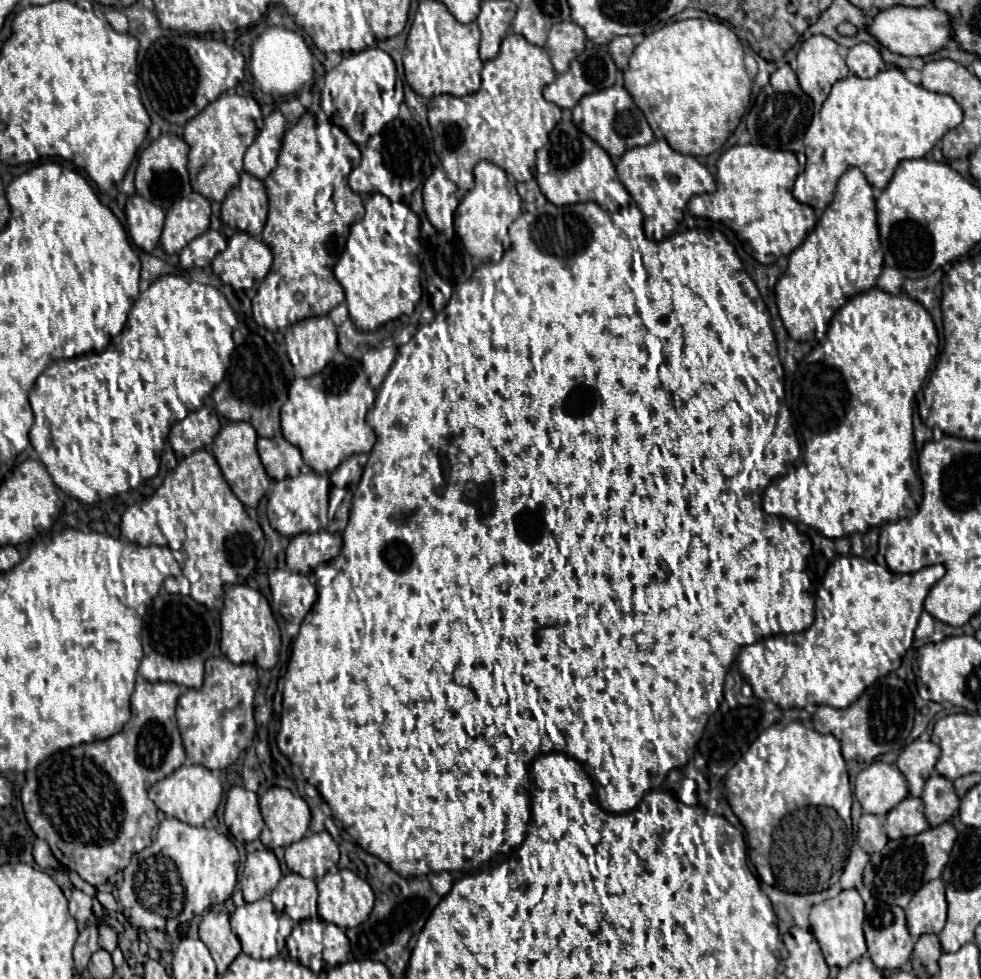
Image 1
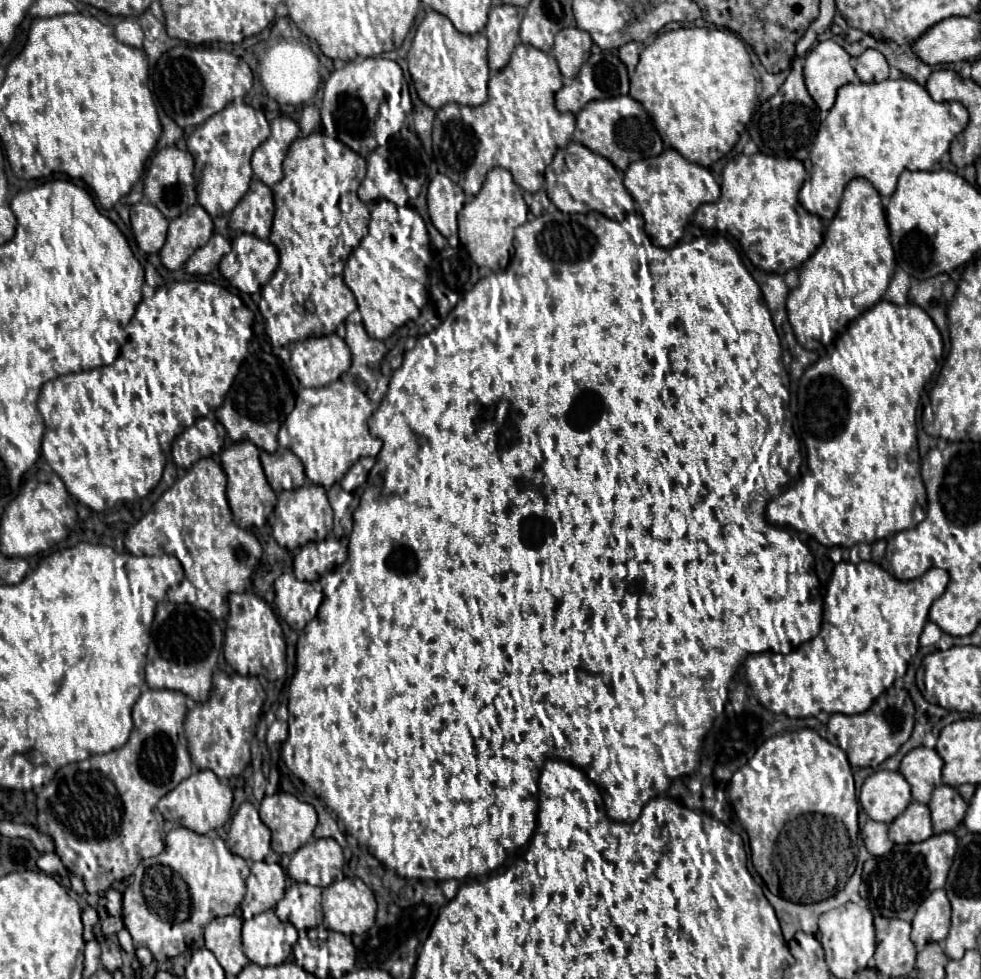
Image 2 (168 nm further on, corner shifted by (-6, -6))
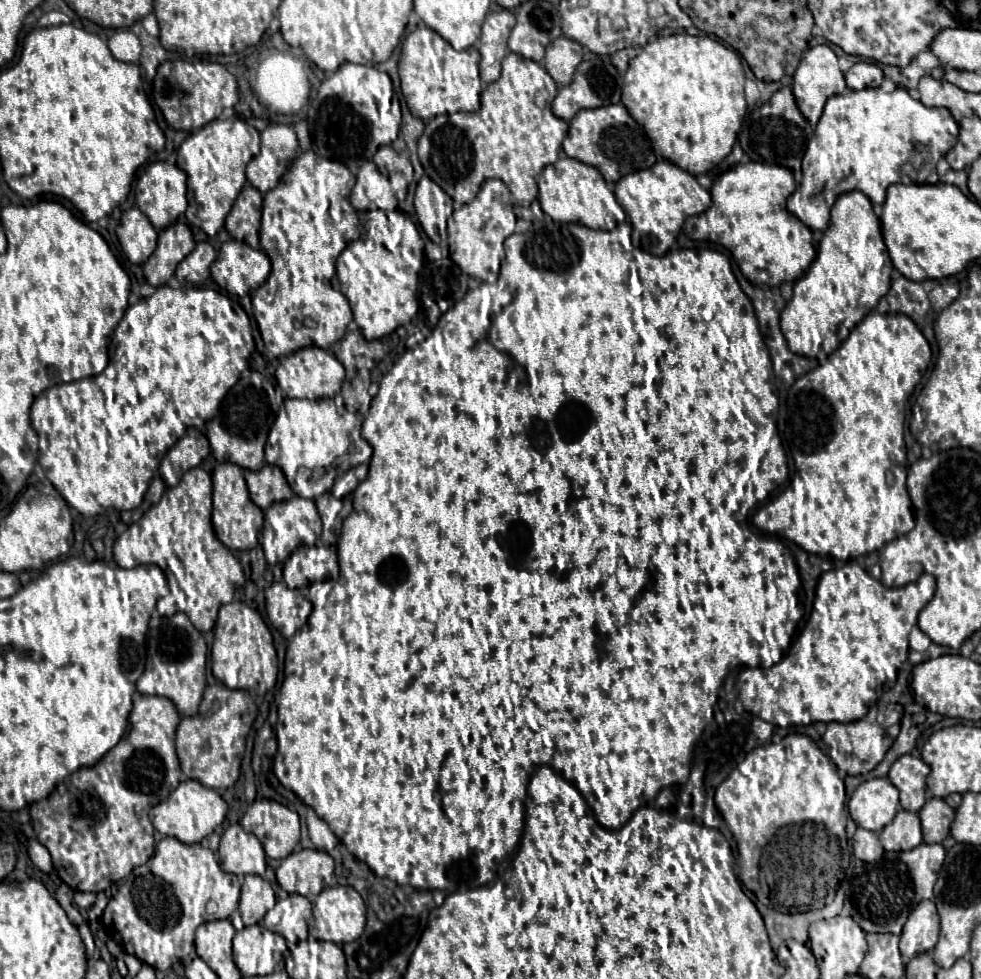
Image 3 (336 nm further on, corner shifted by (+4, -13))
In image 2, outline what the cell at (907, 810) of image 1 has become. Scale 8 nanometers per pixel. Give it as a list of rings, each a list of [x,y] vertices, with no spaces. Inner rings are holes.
[[[913,801],[891,825],[889,839],[893,843],[919,843],[933,835],[929,807],[925,803]]]

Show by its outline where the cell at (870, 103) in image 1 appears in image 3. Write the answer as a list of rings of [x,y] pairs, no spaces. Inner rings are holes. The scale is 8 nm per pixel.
[[[865,88],[859,92],[853,90],[849,94],[837,94],[825,104],[823,116],[808,143],[802,159],[802,180],[795,194],[789,196],[787,210],[801,222],[807,220],[811,230],[825,230],[829,224],[829,210],[837,194],[861,190],[873,204],[883,204],[889,184],[925,184],[927,176],[935,170],[933,162],[951,150],[957,136],[959,128],[947,108],[927,108],[919,100],[913,100],[905,88],[895,88],[893,92]]]

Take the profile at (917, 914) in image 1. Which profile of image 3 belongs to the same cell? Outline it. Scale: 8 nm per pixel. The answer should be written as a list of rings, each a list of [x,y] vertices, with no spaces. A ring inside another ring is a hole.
[[[933,900],[919,902],[917,908],[909,914],[905,930],[901,934],[901,954],[913,958],[921,952],[931,952],[939,938],[939,918]]]

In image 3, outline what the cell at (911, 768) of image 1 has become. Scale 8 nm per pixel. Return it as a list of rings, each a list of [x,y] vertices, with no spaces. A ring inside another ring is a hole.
[[[911,754],[897,758],[889,770],[889,780],[901,792],[901,806],[909,812],[919,812],[925,804],[925,778],[929,776],[929,766]]]

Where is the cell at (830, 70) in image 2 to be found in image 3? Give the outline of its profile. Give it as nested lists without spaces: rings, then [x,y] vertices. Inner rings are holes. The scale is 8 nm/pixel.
[[[827,44],[809,48],[805,52],[805,56],[801,58],[795,74],[793,74],[793,96],[797,100],[797,106],[799,106],[801,114],[811,122],[811,126],[815,126],[817,120],[821,118],[821,112],[823,112],[823,106],[825,106],[827,98],[833,96],[833,94],[845,94],[845,92],[847,92],[845,76],[839,70],[835,52]]]

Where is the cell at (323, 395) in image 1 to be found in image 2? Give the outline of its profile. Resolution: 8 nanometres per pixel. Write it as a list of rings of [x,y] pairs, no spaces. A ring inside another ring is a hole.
[[[339,379],[321,389],[301,389],[295,409],[279,431],[279,445],[291,449],[301,459],[311,483],[329,489],[333,483],[341,481],[357,459],[367,455],[375,457],[381,451],[381,441],[371,437],[367,427],[376,408],[355,381]]]

